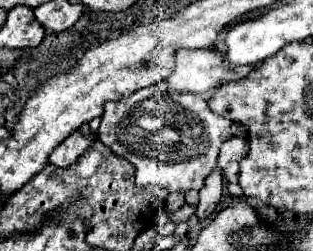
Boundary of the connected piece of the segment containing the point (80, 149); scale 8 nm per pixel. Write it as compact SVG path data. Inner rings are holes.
M76 131L50 153L48 163L54 167L70 167L92 145L92 141L94 141L94 135L84 137L80 131Z

